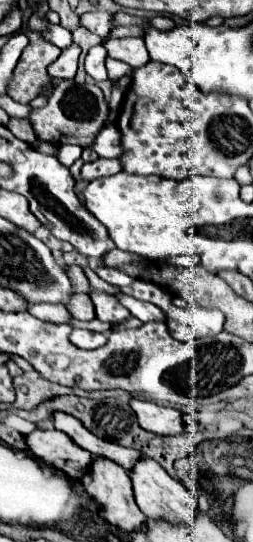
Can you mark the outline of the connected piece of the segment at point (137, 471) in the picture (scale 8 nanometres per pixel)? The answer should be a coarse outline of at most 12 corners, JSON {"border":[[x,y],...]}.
{"border":[[155,460],[129,476],[147,518],[195,522],[195,496]]}

